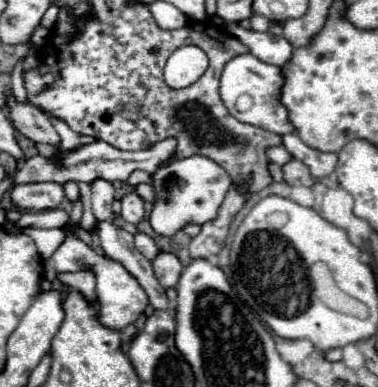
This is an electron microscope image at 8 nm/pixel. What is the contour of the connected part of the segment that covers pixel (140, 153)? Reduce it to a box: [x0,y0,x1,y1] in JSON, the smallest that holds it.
[18,138,176,184]

